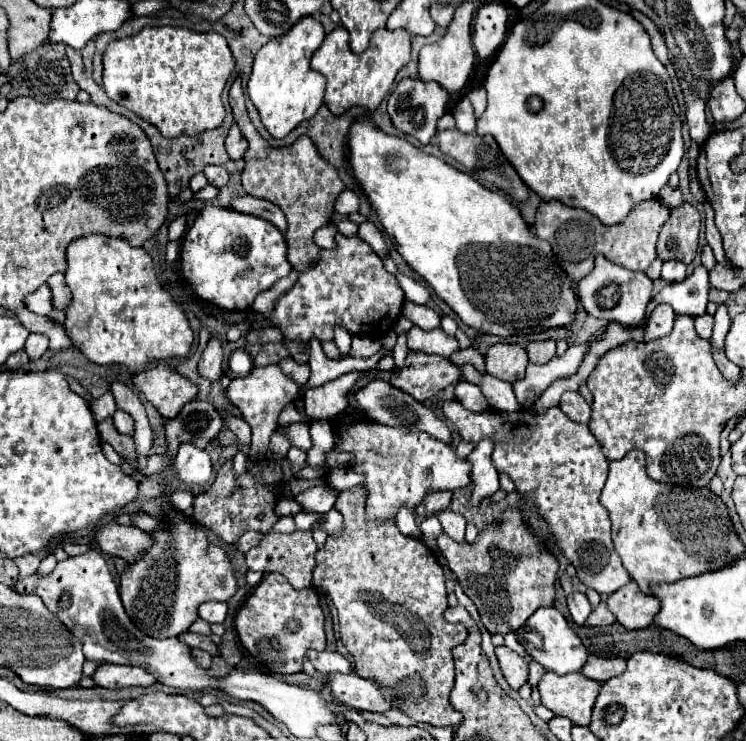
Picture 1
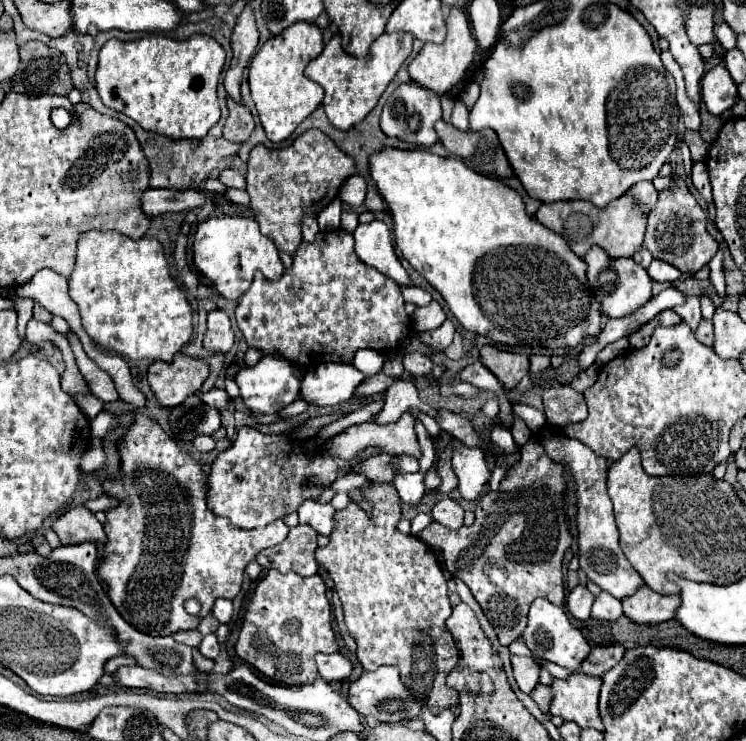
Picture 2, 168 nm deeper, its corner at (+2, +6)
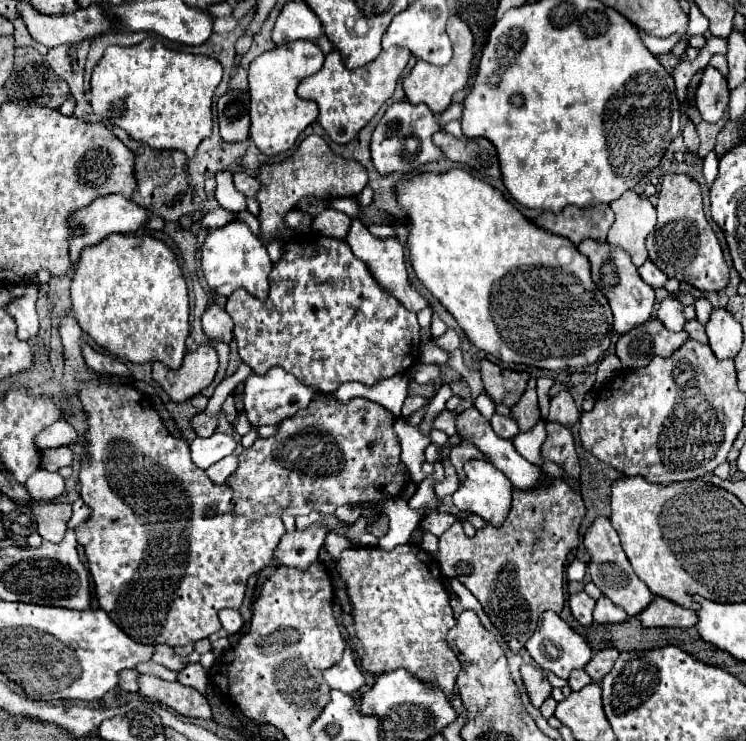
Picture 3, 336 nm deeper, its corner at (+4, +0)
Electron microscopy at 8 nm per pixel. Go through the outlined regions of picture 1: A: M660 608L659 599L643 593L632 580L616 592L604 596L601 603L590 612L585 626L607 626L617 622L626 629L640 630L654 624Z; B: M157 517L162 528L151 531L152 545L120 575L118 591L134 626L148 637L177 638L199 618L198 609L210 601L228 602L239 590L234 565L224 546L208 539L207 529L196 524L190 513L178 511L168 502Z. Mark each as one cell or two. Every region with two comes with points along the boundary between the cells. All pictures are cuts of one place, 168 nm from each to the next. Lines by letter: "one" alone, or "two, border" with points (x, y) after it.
A: two, border (604, 598), (610, 610), (617, 621)
B: one

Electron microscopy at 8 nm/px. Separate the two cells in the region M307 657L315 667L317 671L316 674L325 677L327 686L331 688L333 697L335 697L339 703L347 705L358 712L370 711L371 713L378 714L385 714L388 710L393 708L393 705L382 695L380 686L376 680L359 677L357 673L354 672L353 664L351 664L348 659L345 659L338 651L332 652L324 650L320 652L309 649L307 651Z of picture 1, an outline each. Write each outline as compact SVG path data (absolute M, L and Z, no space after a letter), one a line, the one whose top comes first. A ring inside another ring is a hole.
M309 649L307 657L312 662L317 673L323 677L332 674L349 674L354 672L354 666L348 659L345 659L338 651L316 651Z
M356 672L332 674L325 677L333 697L339 703L358 712L385 714L393 708L386 700L376 680L359 677Z

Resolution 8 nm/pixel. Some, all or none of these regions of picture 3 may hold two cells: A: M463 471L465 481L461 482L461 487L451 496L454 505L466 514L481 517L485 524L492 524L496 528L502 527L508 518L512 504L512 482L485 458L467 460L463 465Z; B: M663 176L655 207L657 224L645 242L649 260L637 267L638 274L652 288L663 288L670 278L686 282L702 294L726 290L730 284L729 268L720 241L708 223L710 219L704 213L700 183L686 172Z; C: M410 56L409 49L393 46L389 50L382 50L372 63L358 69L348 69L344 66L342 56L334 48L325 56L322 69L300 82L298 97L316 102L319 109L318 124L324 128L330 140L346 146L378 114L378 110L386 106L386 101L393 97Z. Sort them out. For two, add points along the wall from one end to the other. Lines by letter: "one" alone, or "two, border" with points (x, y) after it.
A: one
B: two, border (649, 260), (659, 268), (669, 277)
C: one

